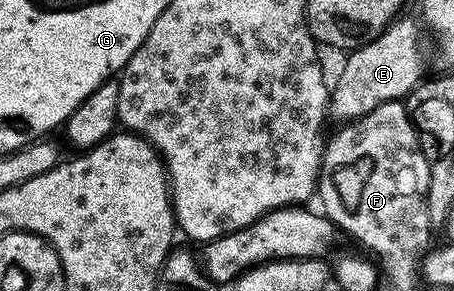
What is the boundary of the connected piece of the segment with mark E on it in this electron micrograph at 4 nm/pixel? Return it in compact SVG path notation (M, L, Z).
M407 16L396 17L377 39L346 54L347 62L339 78L333 81L329 93L329 113L334 120L336 117L336 122L355 121L385 103L406 98L420 84L423 77L423 49L419 46L420 22Z

